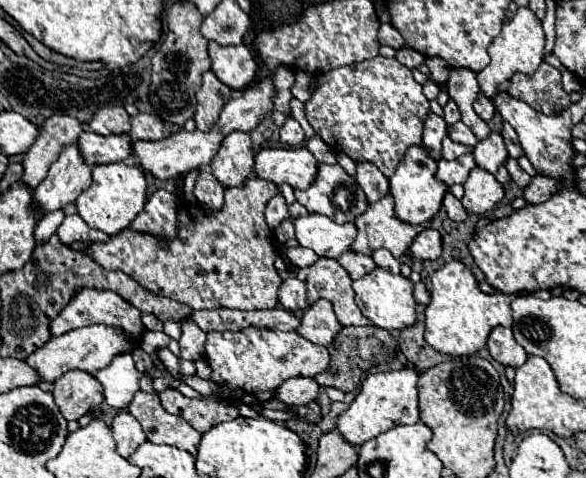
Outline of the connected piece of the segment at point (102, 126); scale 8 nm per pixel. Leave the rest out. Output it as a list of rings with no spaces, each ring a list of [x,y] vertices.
[[[104,106],[94,114],[94,118],[90,122],[90,130],[96,134],[102,134],[102,136],[128,134],[130,116],[126,114],[126,110],[122,106]]]

